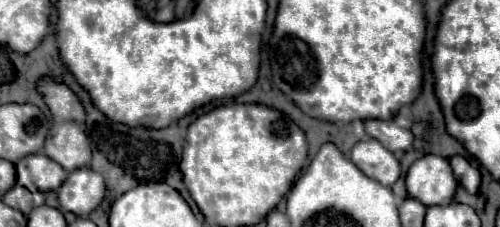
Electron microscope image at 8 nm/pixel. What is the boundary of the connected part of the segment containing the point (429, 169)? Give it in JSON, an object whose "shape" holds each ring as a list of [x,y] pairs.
{"shape":[[[424,155],[414,161],[406,175],[408,195],[424,203],[432,205],[448,205],[454,199],[458,181],[454,179],[450,161],[440,155]]]}

